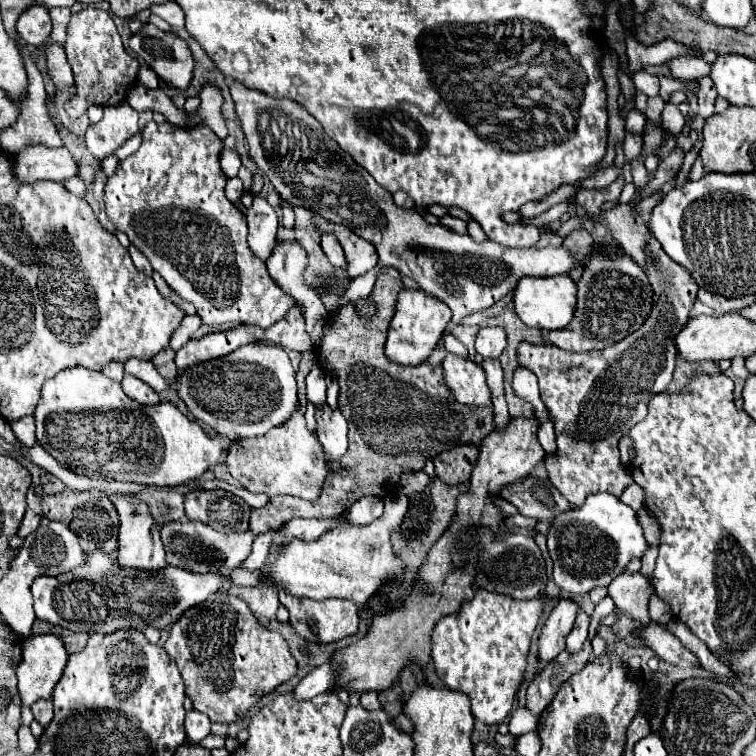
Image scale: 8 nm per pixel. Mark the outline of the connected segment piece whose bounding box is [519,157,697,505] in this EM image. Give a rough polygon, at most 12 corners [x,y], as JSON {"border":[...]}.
{"border":[[635,213],[601,215],[647,273],[653,309],[601,351],[521,343],[571,505],[633,483],[617,443],[671,383],[695,279]]}

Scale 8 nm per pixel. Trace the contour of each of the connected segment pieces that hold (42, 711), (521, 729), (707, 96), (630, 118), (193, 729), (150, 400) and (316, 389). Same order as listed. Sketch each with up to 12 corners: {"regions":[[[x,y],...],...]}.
{"regions":[[[39,699],[31,707],[35,721],[47,727],[53,719],[53,703]],[[519,707],[509,719],[509,733],[519,737],[537,731],[539,719]],[[709,75],[687,79],[683,85],[697,81],[699,117],[707,119],[715,113],[713,105],[717,89]],[[635,107],[628,113],[625,134],[641,133],[644,115]],[[187,711],[185,733],[189,743],[209,735],[211,721],[205,713]],[[125,375],[121,387],[139,403],[157,405],[159,395],[147,383]],[[317,363],[307,375],[307,397],[325,403],[325,373]]]}

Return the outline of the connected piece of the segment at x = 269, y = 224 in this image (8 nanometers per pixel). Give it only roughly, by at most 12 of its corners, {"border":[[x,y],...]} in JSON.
{"border":[[263,197],[247,213],[249,249],[267,261],[277,245],[279,219]]}

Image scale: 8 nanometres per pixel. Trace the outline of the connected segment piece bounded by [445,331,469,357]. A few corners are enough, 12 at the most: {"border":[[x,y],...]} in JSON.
{"border":[[447,331],[445,349],[457,357],[469,357],[467,349]]}

